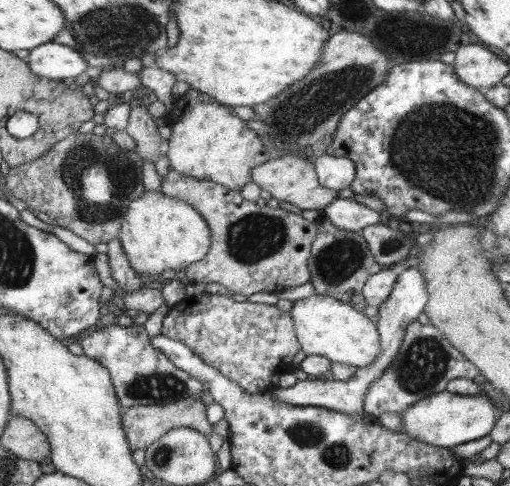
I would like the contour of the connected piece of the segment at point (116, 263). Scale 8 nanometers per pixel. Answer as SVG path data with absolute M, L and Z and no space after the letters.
M114 239L114 241L108 243L108 246L106 254L108 255L108 262L111 268L110 276L112 280L116 281L121 292L132 292L145 285L153 285L141 275L138 275L136 270L130 266L129 258L126 256L124 247L119 239Z

